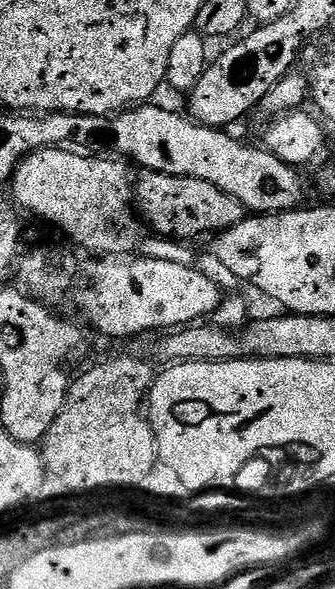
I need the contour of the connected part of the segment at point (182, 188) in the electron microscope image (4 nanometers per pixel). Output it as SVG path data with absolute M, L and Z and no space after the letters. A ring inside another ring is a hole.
M147 172L140 180L138 177L133 188L133 196L137 201L138 215L146 221L152 233L163 238L166 236L172 236L175 240L195 240L198 236L211 238L237 226L245 219L244 206L237 202L237 198L197 178Z

